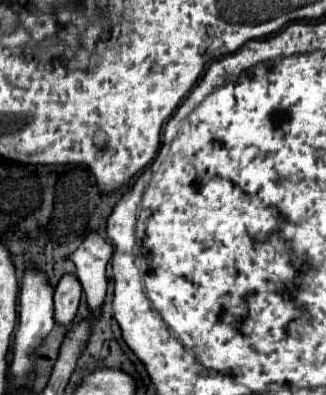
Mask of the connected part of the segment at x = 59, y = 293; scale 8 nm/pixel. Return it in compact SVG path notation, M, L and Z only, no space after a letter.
M66 274L56 290L54 290L54 322L60 326L70 326L72 320L76 318L76 310L80 304L80 282L76 276Z

